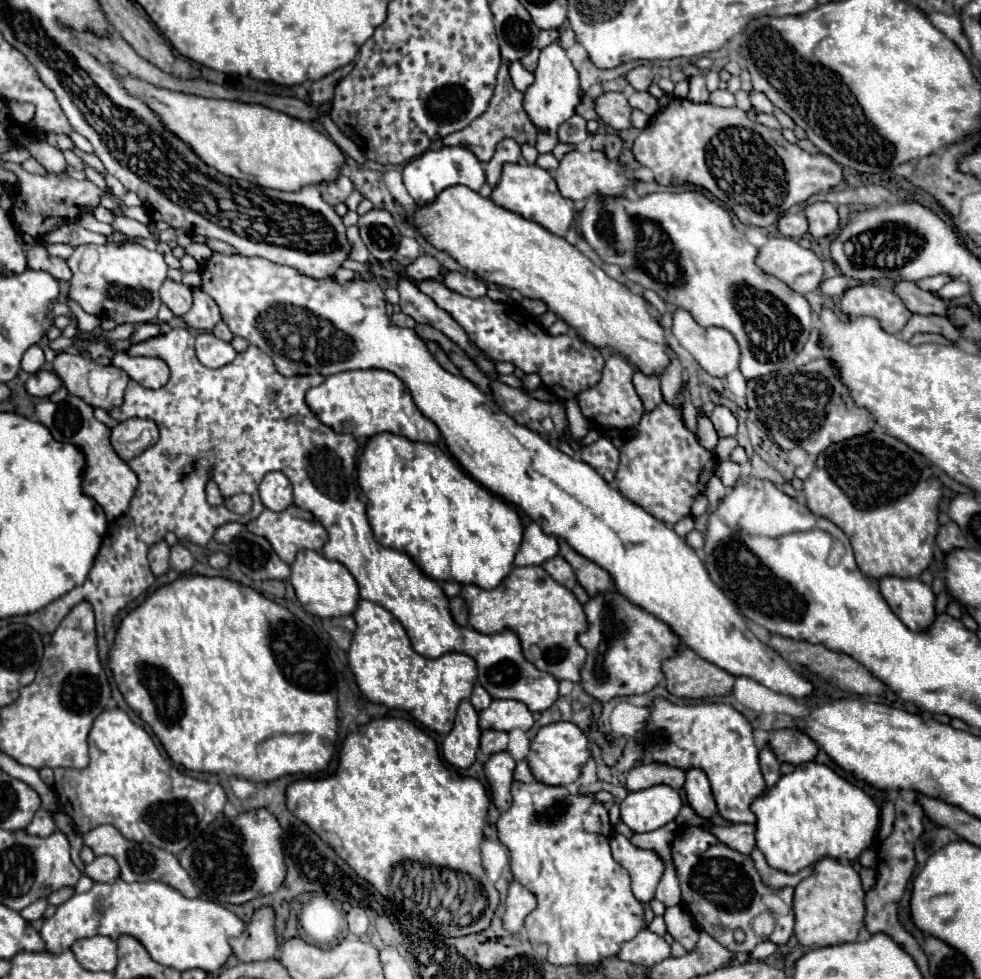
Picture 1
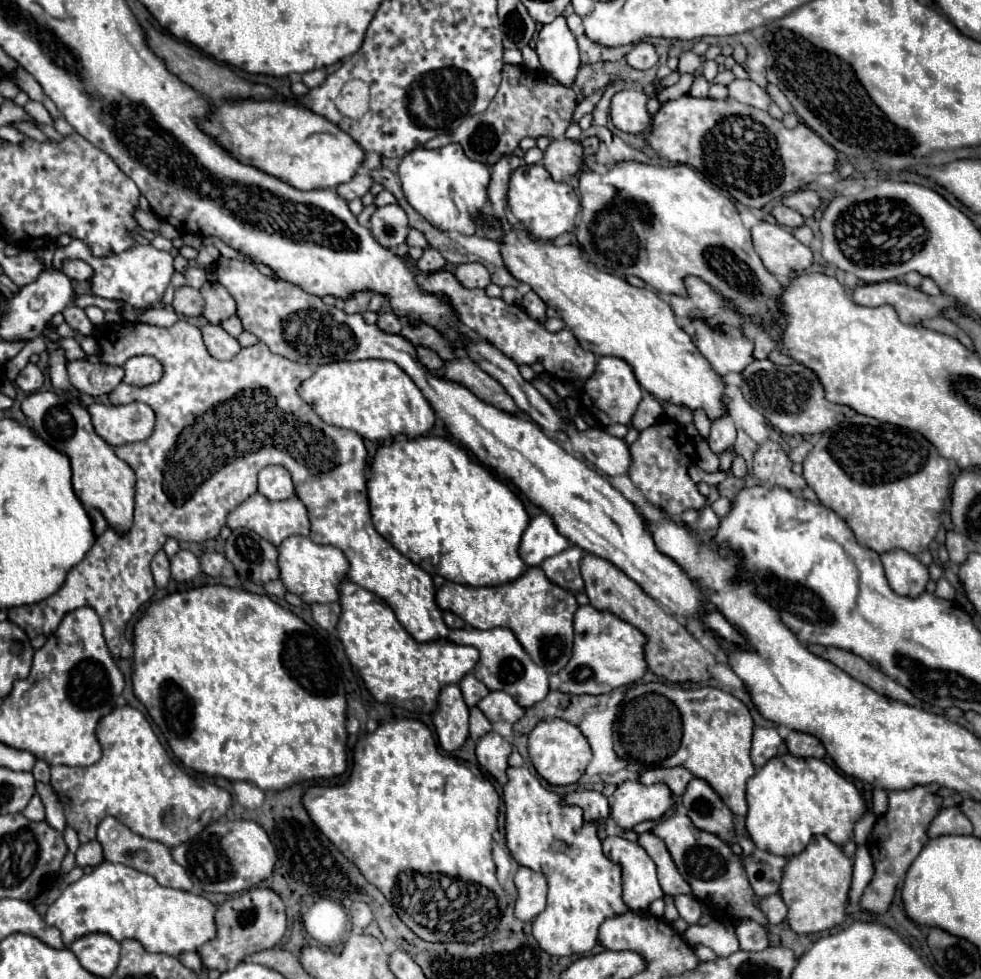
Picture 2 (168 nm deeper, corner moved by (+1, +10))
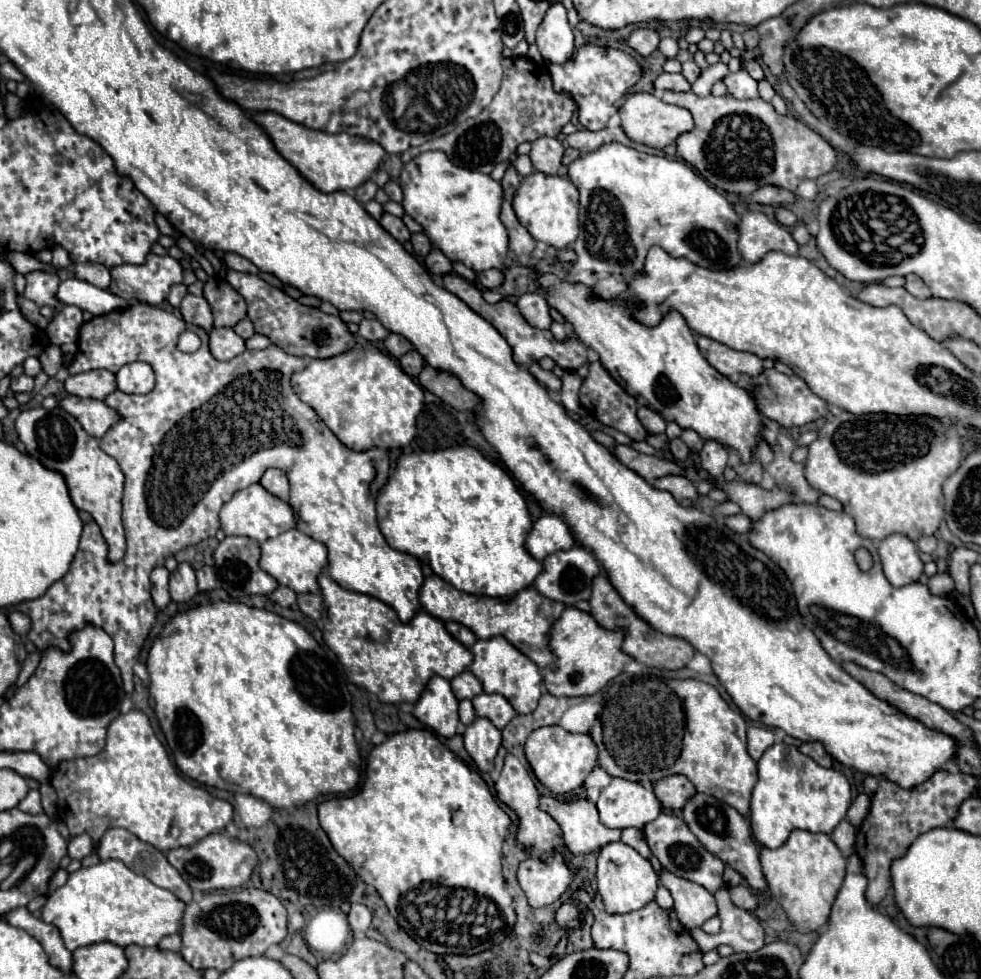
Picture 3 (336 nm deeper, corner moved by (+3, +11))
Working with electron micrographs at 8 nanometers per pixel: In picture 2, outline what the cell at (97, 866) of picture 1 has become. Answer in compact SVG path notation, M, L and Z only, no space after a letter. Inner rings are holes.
M89 841L79 845L77 853L77 865L79 867L87 867L87 865L99 865L103 861L103 849L99 845L99 841Z

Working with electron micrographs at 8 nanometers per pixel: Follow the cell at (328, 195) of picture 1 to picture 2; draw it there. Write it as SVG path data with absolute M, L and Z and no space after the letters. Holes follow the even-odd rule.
M357 173L349 183L339 185L339 187L337 187L337 193L339 193L343 199L351 201L351 199L357 199L357 197L367 195L373 183L375 183L375 181L373 181L371 175L367 175L367 173Z

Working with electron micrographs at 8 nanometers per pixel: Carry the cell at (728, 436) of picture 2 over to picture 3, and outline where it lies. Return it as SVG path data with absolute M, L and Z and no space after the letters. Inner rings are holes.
M705 440L703 450L701 450L701 464L703 470L709 472L709 476L713 478L721 478L723 470L727 468L727 458L729 458L729 450L717 442L717 440Z

